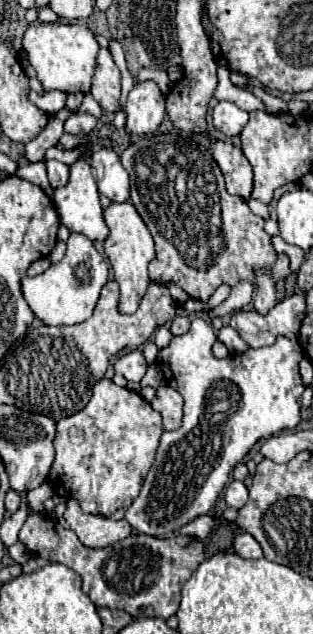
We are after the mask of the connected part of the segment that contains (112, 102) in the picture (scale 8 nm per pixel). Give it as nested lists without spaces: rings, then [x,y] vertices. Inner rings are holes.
[[[100,48],[96,58],[96,74],[92,80],[90,94],[102,106],[102,110],[116,112],[120,108],[120,70],[112,60],[108,48]]]

